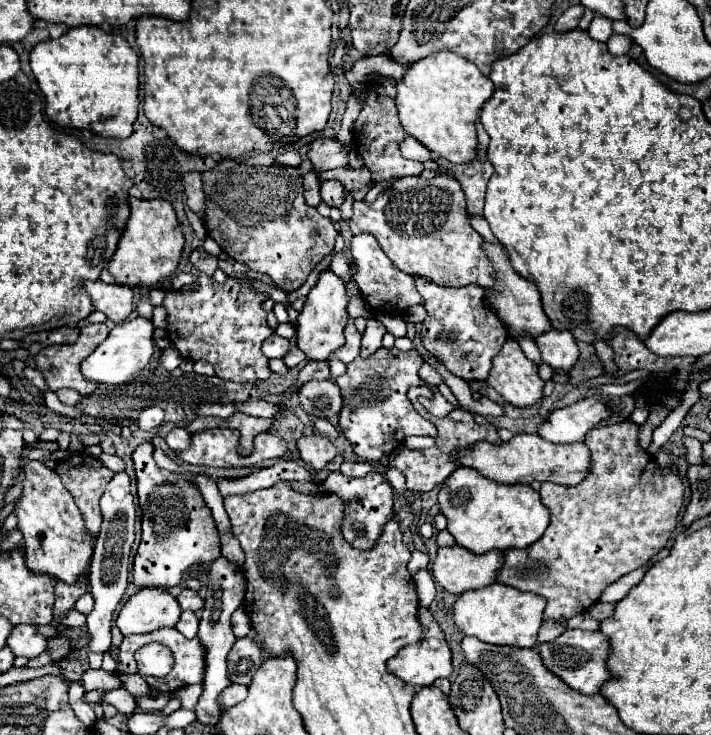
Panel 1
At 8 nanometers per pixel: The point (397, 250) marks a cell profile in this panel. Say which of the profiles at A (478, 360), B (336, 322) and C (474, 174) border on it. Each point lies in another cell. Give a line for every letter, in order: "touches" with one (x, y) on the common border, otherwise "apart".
A: touches (449, 286)
B: apart
C: touches (461, 188)

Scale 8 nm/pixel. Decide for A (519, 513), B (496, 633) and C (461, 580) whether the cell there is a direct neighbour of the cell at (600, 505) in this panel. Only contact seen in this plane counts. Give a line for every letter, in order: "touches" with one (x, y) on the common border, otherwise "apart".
A: touches (543, 531)
B: touches (526, 591)
C: touches (500, 566)

